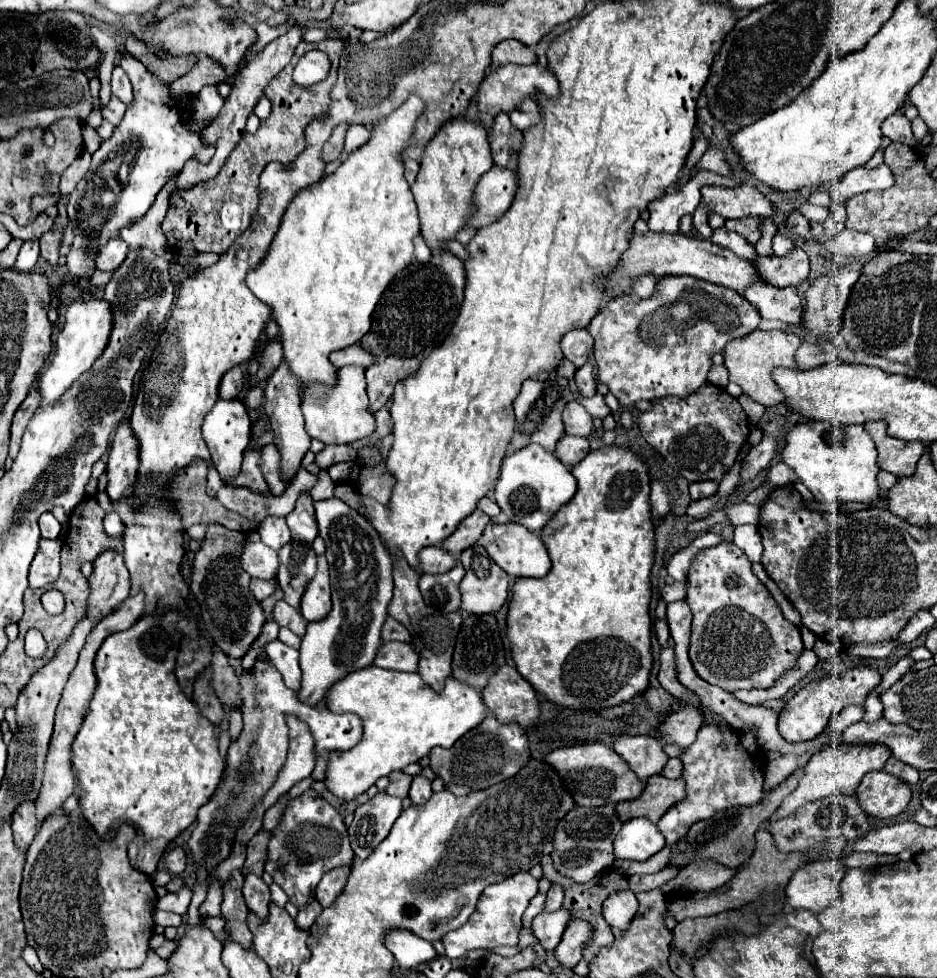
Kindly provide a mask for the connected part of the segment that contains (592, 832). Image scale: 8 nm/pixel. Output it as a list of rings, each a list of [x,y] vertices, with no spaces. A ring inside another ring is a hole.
[[[614,805],[602,807],[574,807],[560,819],[556,833],[554,833],[554,851],[550,853],[554,861],[554,869],[572,879],[574,883],[588,883],[592,881],[604,867],[612,867],[614,863],[614,837],[618,835],[622,821],[618,819]]]

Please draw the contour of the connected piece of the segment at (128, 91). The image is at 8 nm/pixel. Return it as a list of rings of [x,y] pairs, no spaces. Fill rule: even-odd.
[[[116,65],[112,73],[112,95],[120,97],[120,101],[124,101],[126,105],[132,101],[132,85],[126,71],[120,65]]]

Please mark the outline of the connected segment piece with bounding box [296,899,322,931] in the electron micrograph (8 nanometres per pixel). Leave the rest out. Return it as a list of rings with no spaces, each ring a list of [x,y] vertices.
[[[312,899],[312,903],[308,903],[308,907],[300,909],[300,913],[298,913],[298,917],[296,917],[296,925],[298,925],[300,929],[308,931],[308,929],[312,927],[314,919],[320,915],[320,911],[322,911],[320,903],[318,903],[316,899]]]

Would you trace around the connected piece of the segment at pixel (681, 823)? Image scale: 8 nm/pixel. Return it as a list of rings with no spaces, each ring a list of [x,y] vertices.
[[[704,723],[696,741],[682,749],[682,779],[686,781],[686,797],[670,807],[656,823],[666,843],[678,843],[692,823],[710,819],[714,813],[734,805],[756,805],[764,795],[764,767],[766,755],[758,745],[754,729],[736,731],[730,725]]]

